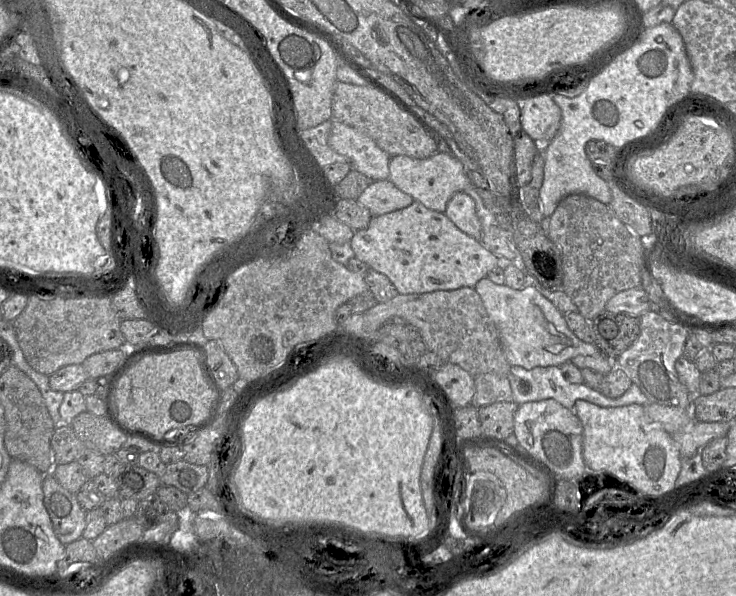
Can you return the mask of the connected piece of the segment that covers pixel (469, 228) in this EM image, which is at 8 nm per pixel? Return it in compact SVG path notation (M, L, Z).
M457 192L449 200L444 213L461 231L481 241L482 225L472 197Z

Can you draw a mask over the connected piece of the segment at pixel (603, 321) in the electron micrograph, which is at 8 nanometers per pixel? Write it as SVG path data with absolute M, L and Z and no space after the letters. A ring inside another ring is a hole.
M604 311L593 320L594 343L608 359L617 359L640 335L640 317Z

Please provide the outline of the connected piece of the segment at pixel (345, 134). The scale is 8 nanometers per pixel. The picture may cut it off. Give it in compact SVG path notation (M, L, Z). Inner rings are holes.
M332 122L328 145L347 157L353 170L373 181L389 179L391 156L363 132L341 122Z

